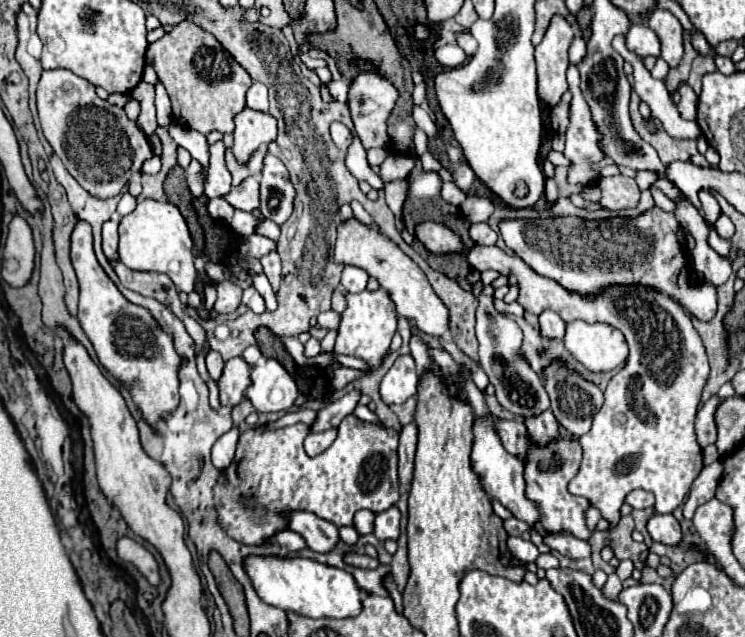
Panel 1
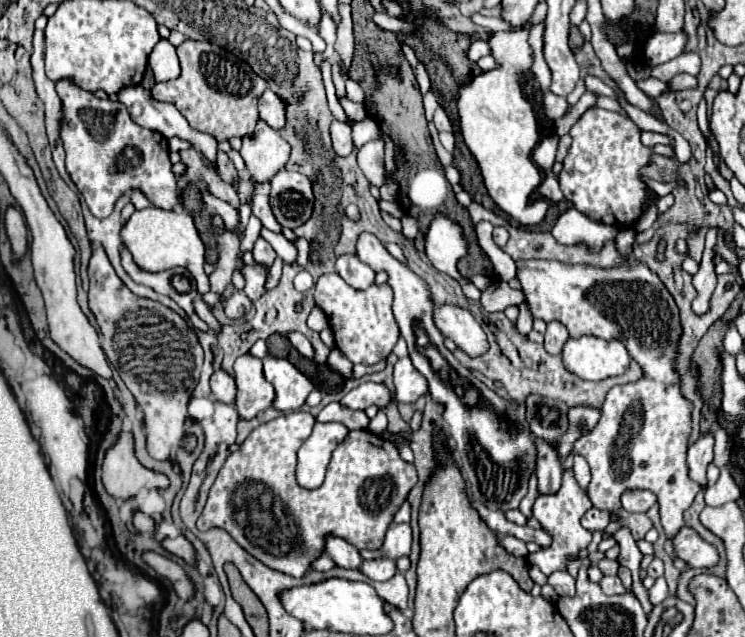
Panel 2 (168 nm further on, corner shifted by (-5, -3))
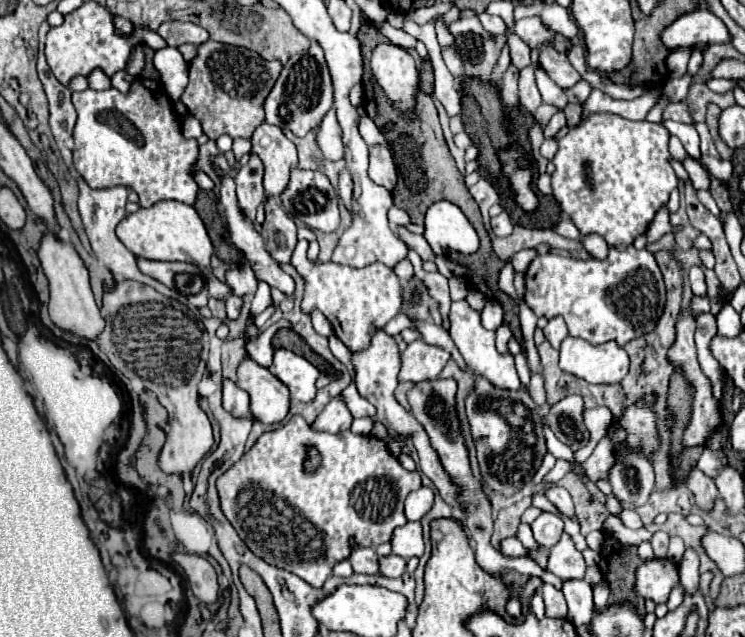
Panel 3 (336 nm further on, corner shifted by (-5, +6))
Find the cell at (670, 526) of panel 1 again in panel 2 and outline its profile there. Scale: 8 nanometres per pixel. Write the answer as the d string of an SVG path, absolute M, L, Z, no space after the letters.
M684 527L676 537L674 537L674 547L680 559L684 559L690 567L698 569L712 569L720 561L718 549L704 541L694 529Z

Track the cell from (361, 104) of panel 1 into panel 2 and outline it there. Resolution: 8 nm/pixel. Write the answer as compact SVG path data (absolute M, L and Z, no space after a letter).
M372 141L358 149L358 165L370 185L384 183L384 141Z

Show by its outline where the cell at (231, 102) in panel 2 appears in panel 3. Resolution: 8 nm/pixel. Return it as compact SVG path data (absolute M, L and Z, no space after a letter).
M206 40L196 48L196 58L190 62L190 80L182 94L182 104L188 108L210 140L228 134L232 138L250 138L254 128L264 120L262 102L272 90L282 64L278 60L266 62L246 48Z

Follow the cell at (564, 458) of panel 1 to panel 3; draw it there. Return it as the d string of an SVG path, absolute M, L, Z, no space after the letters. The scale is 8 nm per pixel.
M562 534L556 546L550 548L548 556L548 570L556 574L562 580L568 578L584 578L586 564L582 558L582 552L576 550L574 540L568 534Z

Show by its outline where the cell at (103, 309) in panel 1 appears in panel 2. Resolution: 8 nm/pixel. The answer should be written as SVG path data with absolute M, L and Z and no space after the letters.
M98 243L92 245L88 275L88 301L104 337L104 353L136 397L136 403L144 409L148 453L156 461L170 461L176 447L192 453L196 449L196 437L186 433L188 401L200 379L204 363L204 351L198 343L196 331L188 329L188 323L170 307L134 295L120 281Z

